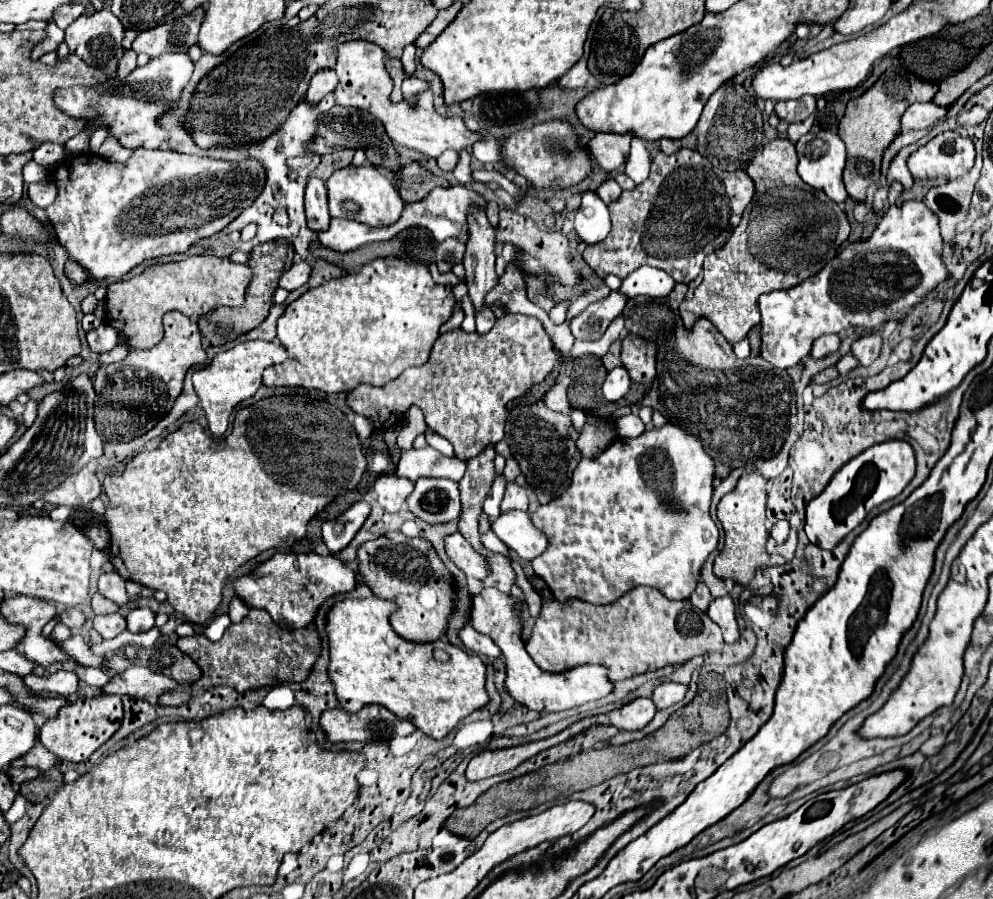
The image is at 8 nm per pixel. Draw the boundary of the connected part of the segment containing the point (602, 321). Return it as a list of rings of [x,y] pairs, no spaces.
[[[612,292],[608,298],[590,304],[570,320],[572,336],[576,340],[598,340],[606,332],[608,324],[618,314],[622,314],[624,304],[626,304],[626,298],[620,296],[620,292]]]

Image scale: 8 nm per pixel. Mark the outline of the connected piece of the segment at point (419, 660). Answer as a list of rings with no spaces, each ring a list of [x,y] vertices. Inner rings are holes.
[[[376,596],[370,598],[346,598],[336,602],[326,614],[326,634],[330,644],[330,664],[328,664],[328,678],[334,686],[336,698],[340,708],[348,712],[358,712],[364,704],[380,704],[394,712],[400,720],[410,720],[418,730],[422,730],[430,738],[444,738],[456,724],[472,714],[474,710],[482,708],[488,702],[488,694],[484,688],[486,668],[476,654],[468,654],[452,646],[450,642],[432,642],[432,644],[416,644],[398,636],[388,616],[394,612],[394,604],[380,600]],[[434,648],[442,648],[450,654],[448,662],[436,662],[432,656]]]

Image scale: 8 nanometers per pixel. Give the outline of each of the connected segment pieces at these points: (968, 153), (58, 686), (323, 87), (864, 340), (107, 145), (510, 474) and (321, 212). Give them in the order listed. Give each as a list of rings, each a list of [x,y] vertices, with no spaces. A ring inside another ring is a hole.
[[[946,130],[920,146],[908,158],[914,178],[954,180],[968,174],[974,166],[974,144],[968,136]]]
[[[58,670],[50,676],[22,676],[22,682],[28,690],[34,692],[54,692],[58,696],[64,696],[64,698],[72,698],[74,692],[76,692],[76,684],[78,684],[78,678],[74,672],[66,672],[66,670]]]
[[[320,70],[320,72],[314,74],[314,78],[310,82],[310,88],[306,92],[306,98],[312,104],[316,104],[324,94],[332,92],[336,88],[336,84],[338,84],[338,76],[336,76],[334,70]]]
[[[874,332],[874,334],[862,336],[854,342],[852,344],[852,354],[860,360],[862,366],[868,366],[880,356],[880,348],[882,348],[882,336],[878,332]]]
[[[108,138],[108,140],[104,140],[104,144],[100,146],[98,154],[100,154],[102,158],[110,160],[110,162],[124,162],[124,160],[130,158],[132,152],[126,150],[126,148],[122,148],[114,138]]]
[[[512,456],[506,459],[503,474],[507,482],[515,481],[515,479],[521,474],[520,467]]]
[[[310,176],[306,184],[306,218],[308,228],[312,228],[314,232],[324,232],[330,222],[326,182],[316,176]]]

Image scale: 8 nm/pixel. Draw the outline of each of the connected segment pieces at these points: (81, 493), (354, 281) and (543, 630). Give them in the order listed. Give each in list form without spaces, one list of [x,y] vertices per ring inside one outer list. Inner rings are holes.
[[[82,468],[80,472],[68,476],[64,484],[58,484],[54,490],[44,494],[44,500],[54,506],[86,506],[102,492],[102,482],[94,472]]]
[[[376,258],[358,272],[310,288],[286,306],[278,320],[278,340],[288,350],[288,358],[282,366],[270,366],[264,372],[264,386],[302,386],[324,394],[350,392],[360,384],[384,386],[396,380],[406,368],[420,366],[428,360],[440,326],[452,316],[454,306],[452,286],[436,284],[426,266]]]
[[[636,586],[616,602],[606,606],[596,606],[578,598],[570,598],[566,602],[542,598],[542,608],[536,618],[534,630],[526,642],[526,652],[532,660],[548,672],[564,672],[582,664],[598,664],[608,670],[608,680],[618,682],[636,674],[644,674],[650,670],[658,670],[670,664],[682,664],[694,656],[704,656],[710,652],[722,652],[724,640],[716,622],[710,620],[706,612],[692,608],[688,600],[668,600],[656,588]]]

